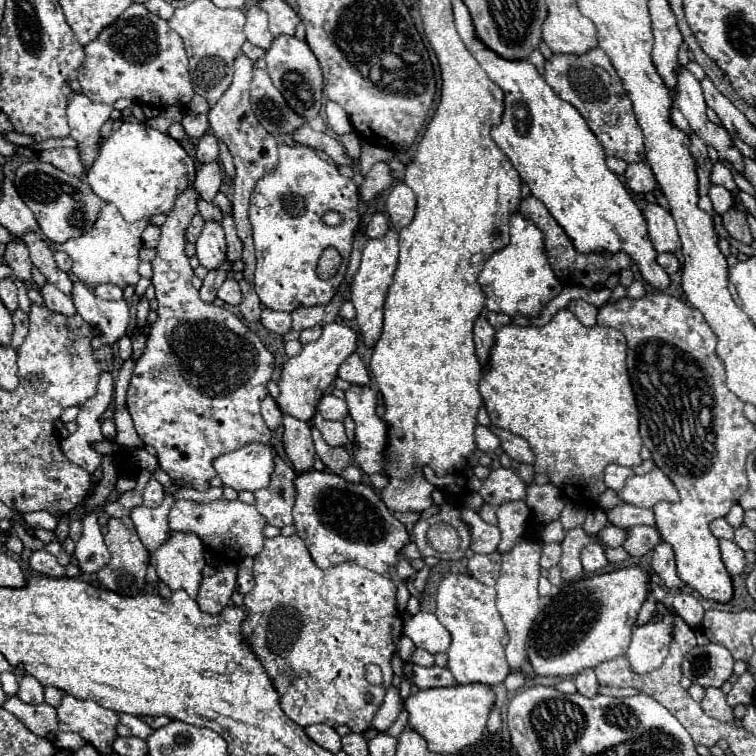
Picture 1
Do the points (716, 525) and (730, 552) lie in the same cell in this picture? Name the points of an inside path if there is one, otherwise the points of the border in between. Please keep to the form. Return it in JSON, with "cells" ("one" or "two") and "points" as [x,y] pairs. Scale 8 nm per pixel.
{"cells":"two","points":[[719,539],[725,538],[726,540],[733,541]]}

